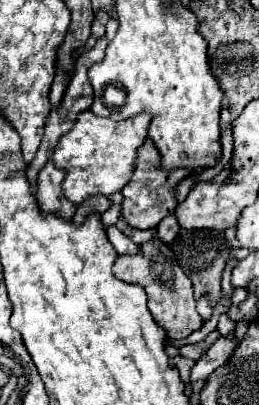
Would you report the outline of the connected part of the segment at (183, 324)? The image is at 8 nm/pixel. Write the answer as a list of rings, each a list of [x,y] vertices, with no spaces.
[[[157,237],[141,245],[139,255],[121,255],[113,265],[117,279],[125,283],[141,285],[149,295],[149,311],[153,319],[165,327],[169,339],[185,339],[193,331],[201,329],[201,317],[197,313],[197,303],[193,297],[193,285],[183,269],[177,265],[169,245],[163,245]]]

